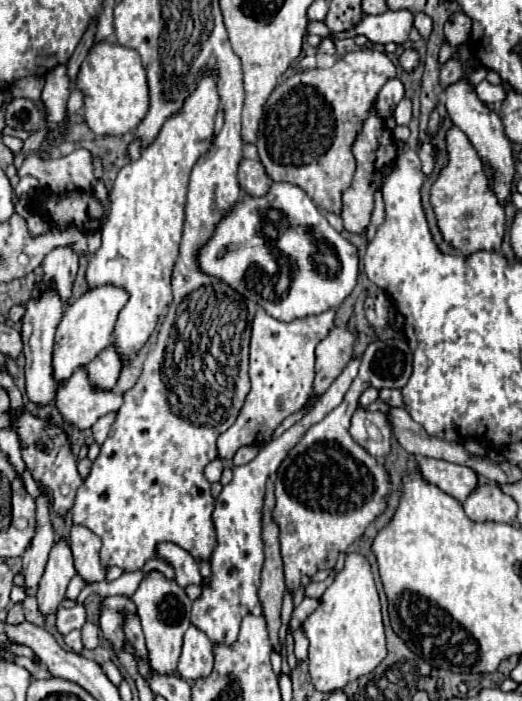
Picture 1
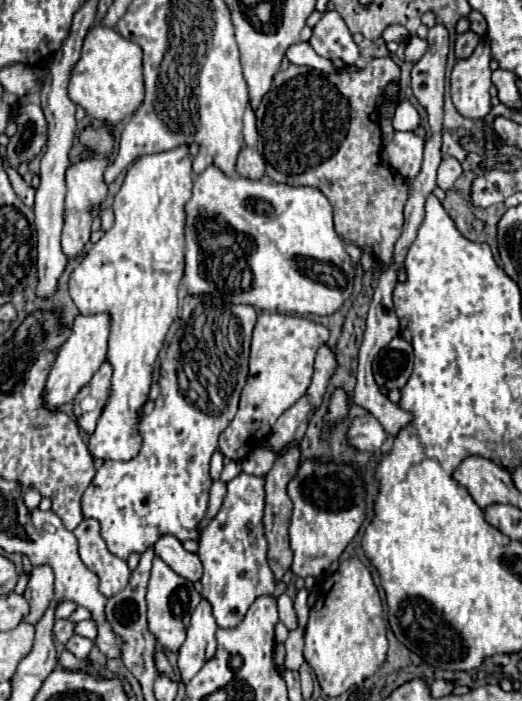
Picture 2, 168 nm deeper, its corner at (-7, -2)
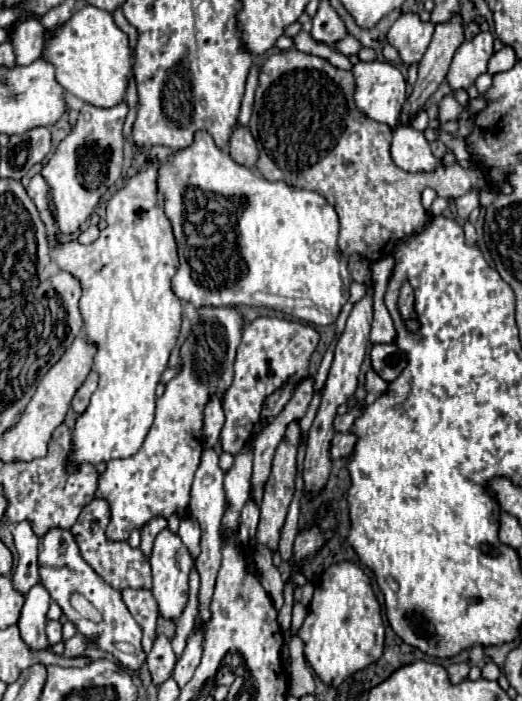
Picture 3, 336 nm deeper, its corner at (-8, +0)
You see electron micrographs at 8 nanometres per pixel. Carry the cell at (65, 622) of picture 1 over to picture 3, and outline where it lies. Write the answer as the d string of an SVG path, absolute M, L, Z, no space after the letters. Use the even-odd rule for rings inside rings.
M49 620L47 626L45 626L45 632L47 632L47 640L49 640L49 644L57 644L57 642L61 642L61 622L53 622L53 620Z

